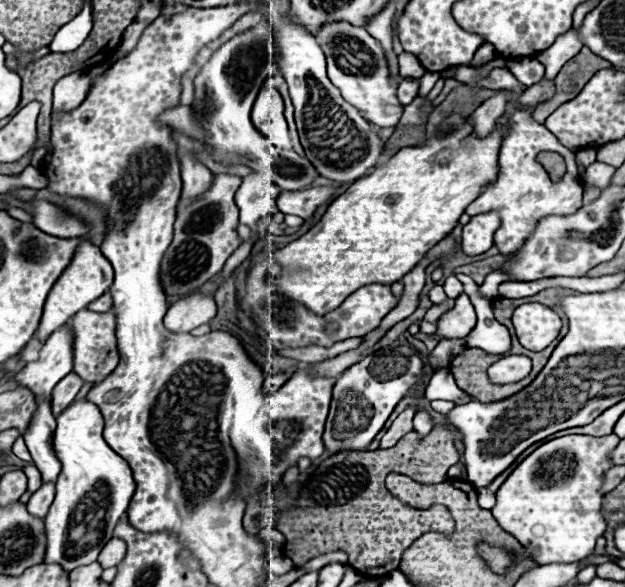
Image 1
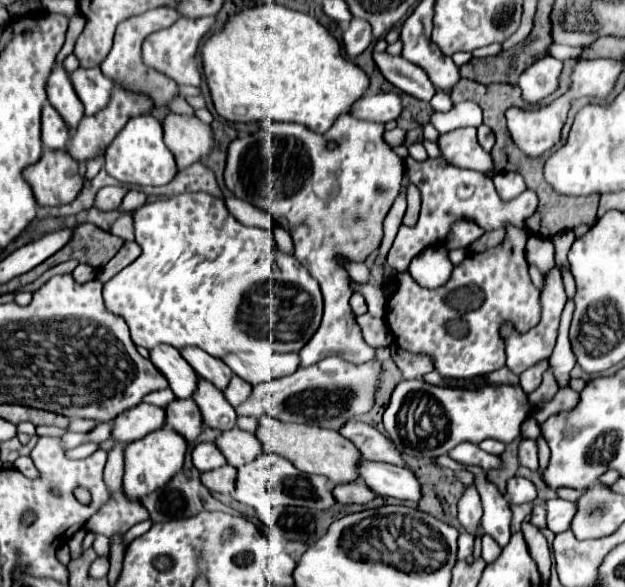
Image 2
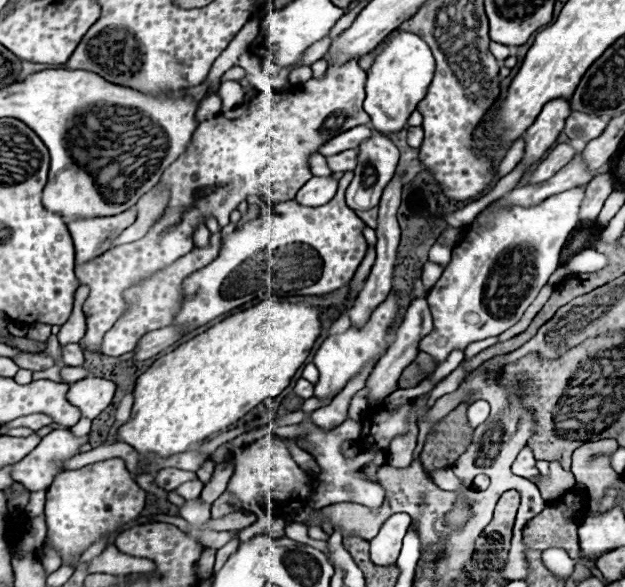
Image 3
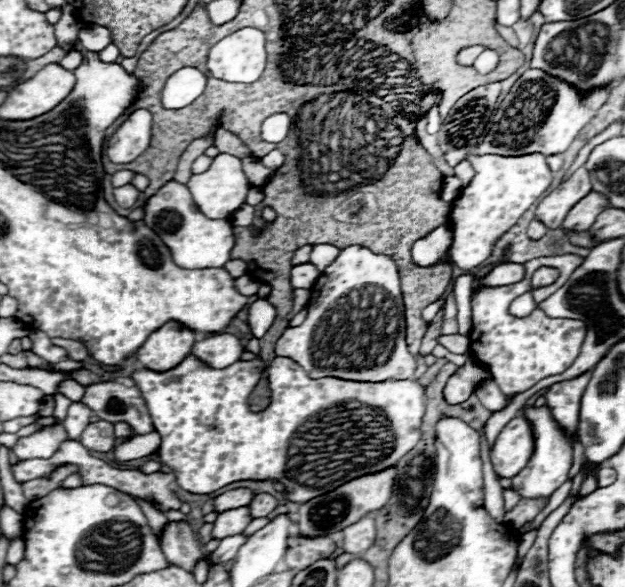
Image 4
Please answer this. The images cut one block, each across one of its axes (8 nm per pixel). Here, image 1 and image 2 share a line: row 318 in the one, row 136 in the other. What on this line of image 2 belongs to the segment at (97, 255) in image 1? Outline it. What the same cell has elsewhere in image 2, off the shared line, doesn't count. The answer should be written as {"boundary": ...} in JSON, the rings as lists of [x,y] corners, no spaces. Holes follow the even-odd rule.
{"boundary":[[[44,104],[42,108],[42,144],[50,150],[64,150],[68,142],[68,126],[52,108],[52,104]]]}

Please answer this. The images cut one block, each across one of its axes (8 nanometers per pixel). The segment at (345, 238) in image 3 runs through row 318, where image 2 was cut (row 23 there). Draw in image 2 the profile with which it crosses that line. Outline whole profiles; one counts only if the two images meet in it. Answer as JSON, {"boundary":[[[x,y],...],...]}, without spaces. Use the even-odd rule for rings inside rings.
{"boundary":[[[180,18],[178,22],[174,22],[170,28],[158,30],[154,34],[150,34],[146,38],[146,42],[142,44],[142,62],[162,74],[166,74],[168,78],[172,78],[176,84],[190,84],[190,86],[200,86],[202,76],[196,68],[196,50],[200,40],[206,36],[206,32],[212,28],[214,18],[198,18],[198,20],[188,20],[188,18]]]}

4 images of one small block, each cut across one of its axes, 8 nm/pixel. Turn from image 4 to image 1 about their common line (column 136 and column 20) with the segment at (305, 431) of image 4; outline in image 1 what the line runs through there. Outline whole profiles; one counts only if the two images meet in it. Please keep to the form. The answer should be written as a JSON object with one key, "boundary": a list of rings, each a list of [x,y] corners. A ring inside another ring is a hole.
{"boundary":[[[68,324],[50,334],[32,368],[28,362],[12,380],[32,390],[34,396],[50,398],[56,382],[72,372],[72,330]]]}

